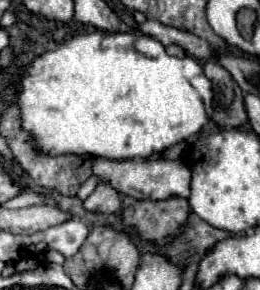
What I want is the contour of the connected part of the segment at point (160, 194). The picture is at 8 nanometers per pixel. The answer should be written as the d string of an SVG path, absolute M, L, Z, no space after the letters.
M161 157L141 159L141 161L135 161L135 159L131 159L131 161L95 159L93 175L99 177L99 181L109 183L121 195L135 197L135 199L167 199L173 195L187 197L189 183L191 183L191 171L183 161L165 161Z

